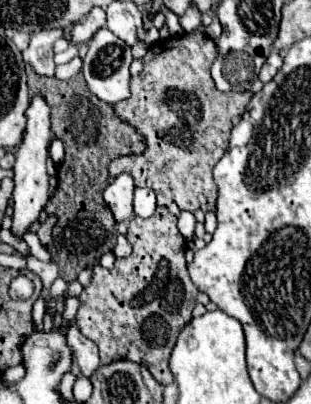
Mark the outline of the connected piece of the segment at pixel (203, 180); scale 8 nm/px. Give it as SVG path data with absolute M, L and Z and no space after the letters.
M200 31L164 39L162 43L152 45L142 59L144 69L138 77L130 81L130 97L126 101L118 101L118 105L112 105L114 113L122 121L130 123L146 137L148 149L142 155L114 159L110 163L110 175L118 177L120 173L130 173L136 187L150 187L156 191L158 206L168 207L171 203L176 203L181 210L190 213L198 209L202 209L204 213L216 209L218 187L214 185L212 169L222 159L224 147L228 147L234 119L240 119L240 115L246 111L248 101L252 99L250 93L220 93L214 87L214 81L210 77L210 65L214 63L216 55L216 43Z

